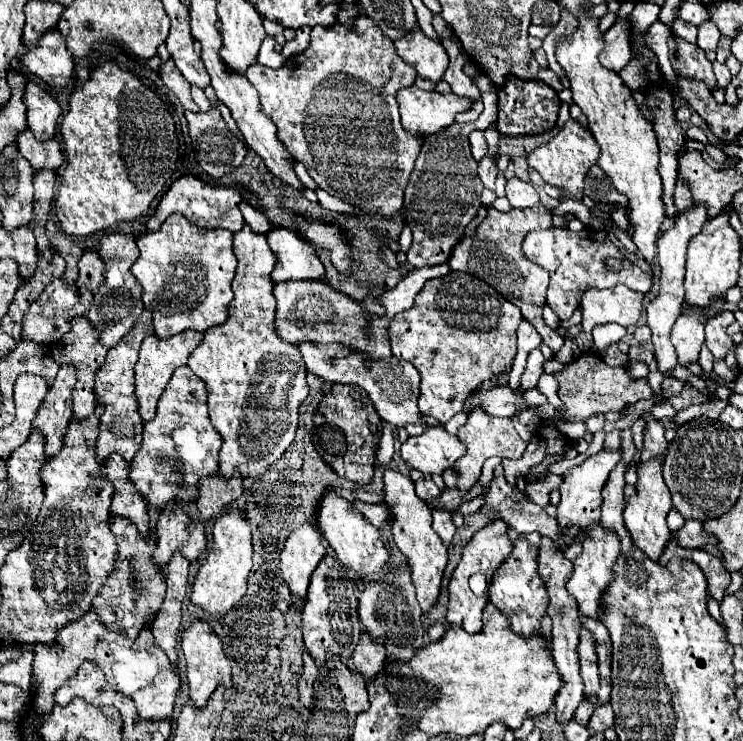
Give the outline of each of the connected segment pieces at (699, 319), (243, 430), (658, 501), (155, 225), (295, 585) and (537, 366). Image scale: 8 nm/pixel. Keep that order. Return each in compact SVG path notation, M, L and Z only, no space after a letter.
M725 298L717 302L717 306L709 306L709 310L693 310L693 306L685 306L683 316L677 318L671 330L671 342L677 350L677 358L681 366L687 366L689 362L697 362L701 344L705 342L705 324L707 314L721 312L725 304Z
M245 224L241 232L233 238L235 256L239 260L237 274L233 280L233 302L229 306L229 318L221 326L213 326L203 334L201 346L189 356L189 368L207 384L209 392L209 414L217 432L223 436L223 446L219 450L219 472L223 478L241 470L245 476L259 476L269 470L273 462L277 462L289 444L295 438L295 430L299 426L299 404L307 398L309 386L305 382L305 364L295 344L283 342L275 328L275 296L273 282L269 278L275 256L265 240L265 234L255 234Z
M651 460L651 462L639 462L639 482L637 482L637 494L633 498L627 500L625 504L625 512L623 512L623 520L625 526L633 538L633 544L647 554L653 562L659 562L667 542L671 540L671 532L667 528L665 516L671 510L671 494L663 482L663 474L661 474L661 462L659 460Z
M187 174L187 176L181 176L179 180L175 180L171 184L171 188L165 192L165 196L161 198L155 214L147 220L147 230L149 232L159 230L169 214L177 214L179 212L187 220L191 220L193 224L197 224L197 226L201 226L205 230L225 228L225 230L231 230L235 234L245 224L243 216L239 212L239 202L241 202L241 194L239 194L237 188L223 188L223 186L215 188L215 186L209 186L209 184L201 182L199 178Z
M307 522L287 536L279 556L279 574L295 598L303 600L307 596L309 578L325 550L321 534Z
M535 348L535 350L529 352L527 368L525 368L523 376L521 376L521 390L523 390L523 392L537 386L537 380L539 380L539 376L543 374L543 360L545 360L545 358L543 358L543 354L541 354L539 348Z

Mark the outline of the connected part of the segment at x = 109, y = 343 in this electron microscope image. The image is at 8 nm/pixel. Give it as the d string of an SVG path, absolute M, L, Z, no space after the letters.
M105 234L99 244L99 256L105 264L105 274L97 294L93 296L87 318L91 326L99 330L99 342L107 348L113 348L133 328L133 322L145 310L141 302L141 286L129 272L133 262L139 258L139 248L133 234Z

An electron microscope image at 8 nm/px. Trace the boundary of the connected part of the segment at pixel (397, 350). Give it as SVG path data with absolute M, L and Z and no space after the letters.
M449 272L425 282L413 308L399 312L389 324L393 356L411 362L421 374L419 410L443 424L463 412L467 396L483 380L511 368L519 322L521 310L479 278Z

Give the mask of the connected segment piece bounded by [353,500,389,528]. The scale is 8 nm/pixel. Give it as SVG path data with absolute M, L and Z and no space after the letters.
M355 500L353 502L357 506L357 510L373 524L373 526L381 526L385 520L389 520L389 510L385 510L385 506L381 504L367 504L367 502L361 502L361 500Z

